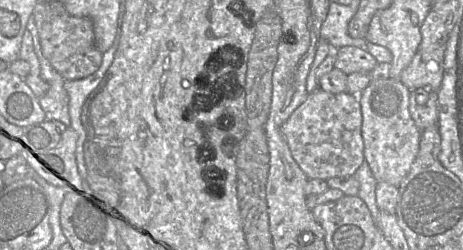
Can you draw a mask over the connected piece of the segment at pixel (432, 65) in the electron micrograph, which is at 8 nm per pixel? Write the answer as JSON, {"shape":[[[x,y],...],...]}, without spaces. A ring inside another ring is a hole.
{"shape":[[[446,45],[432,51],[419,50],[400,75],[401,82],[410,90],[430,87],[438,91],[444,73]]]}

